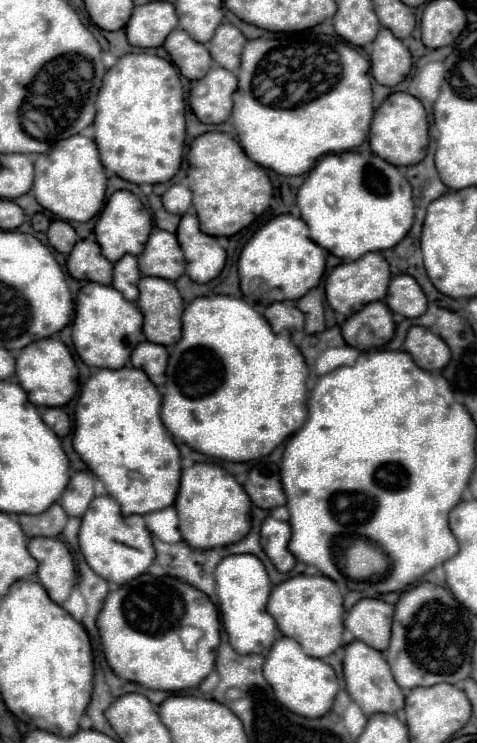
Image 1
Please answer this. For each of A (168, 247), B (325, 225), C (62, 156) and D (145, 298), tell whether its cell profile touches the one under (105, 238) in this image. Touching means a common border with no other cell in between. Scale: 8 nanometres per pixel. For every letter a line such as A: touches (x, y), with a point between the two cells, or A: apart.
A: touches (146, 242)
B: apart
C: touches (102, 206)
D: apart

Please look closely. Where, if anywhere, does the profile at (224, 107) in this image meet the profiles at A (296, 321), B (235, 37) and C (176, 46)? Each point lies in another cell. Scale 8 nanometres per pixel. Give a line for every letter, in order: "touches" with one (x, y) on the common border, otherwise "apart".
A: apart
B: touches (225, 68)
C: touches (205, 73)

